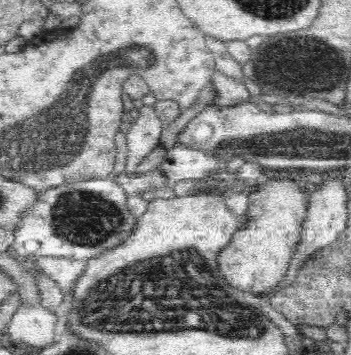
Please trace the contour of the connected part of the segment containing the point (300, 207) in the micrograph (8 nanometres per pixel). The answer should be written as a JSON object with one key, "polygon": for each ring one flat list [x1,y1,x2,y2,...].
{"polygon":[[284,179,249,190,250,216,254,219,246,231,238,232,217,254,218,271,231,288,249,295,270,295,282,283,306,230,305,194,301,182]]}

